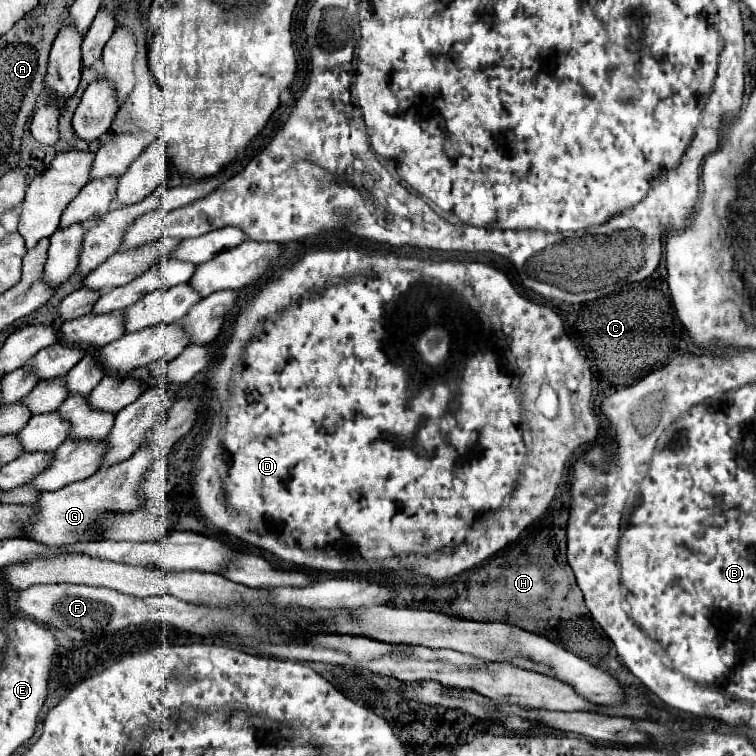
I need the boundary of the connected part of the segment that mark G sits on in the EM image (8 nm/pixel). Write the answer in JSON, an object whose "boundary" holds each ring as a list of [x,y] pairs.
{"boundary":[[[140,445],[132,457],[118,461],[116,465],[102,467],[84,481],[70,483],[58,491],[42,493],[38,503],[34,503],[34,507],[38,509],[38,515],[26,527],[28,539],[34,539],[44,545],[98,541],[102,533],[102,529],[98,527],[98,521],[104,511],[132,511],[142,507],[140,495],[136,493],[136,489],[140,487],[140,477],[144,475],[144,469],[148,467],[148,463],[154,461],[152,449],[154,449],[152,445]]]}

